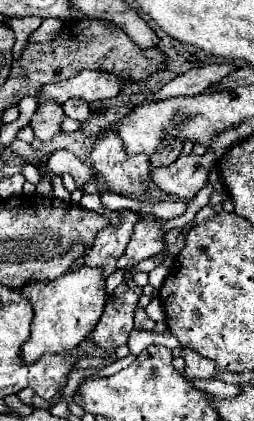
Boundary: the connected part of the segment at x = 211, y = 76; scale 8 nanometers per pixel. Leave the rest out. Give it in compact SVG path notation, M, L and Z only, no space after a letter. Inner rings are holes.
M206 64L200 68L192 68L180 76L176 76L166 86L162 86L162 90L156 94L154 100L202 94L208 86L220 82L222 78L232 74L234 70L236 70L236 64Z

